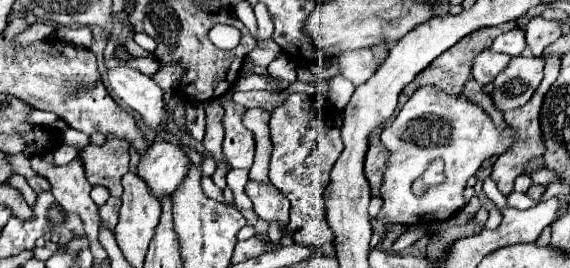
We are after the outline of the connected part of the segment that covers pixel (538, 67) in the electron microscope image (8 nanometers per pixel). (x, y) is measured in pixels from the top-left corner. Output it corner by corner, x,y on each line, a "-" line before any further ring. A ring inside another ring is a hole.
535,56
511,58
509,66
493,80
491,100
497,110
515,110
527,104
543,80
545,62

